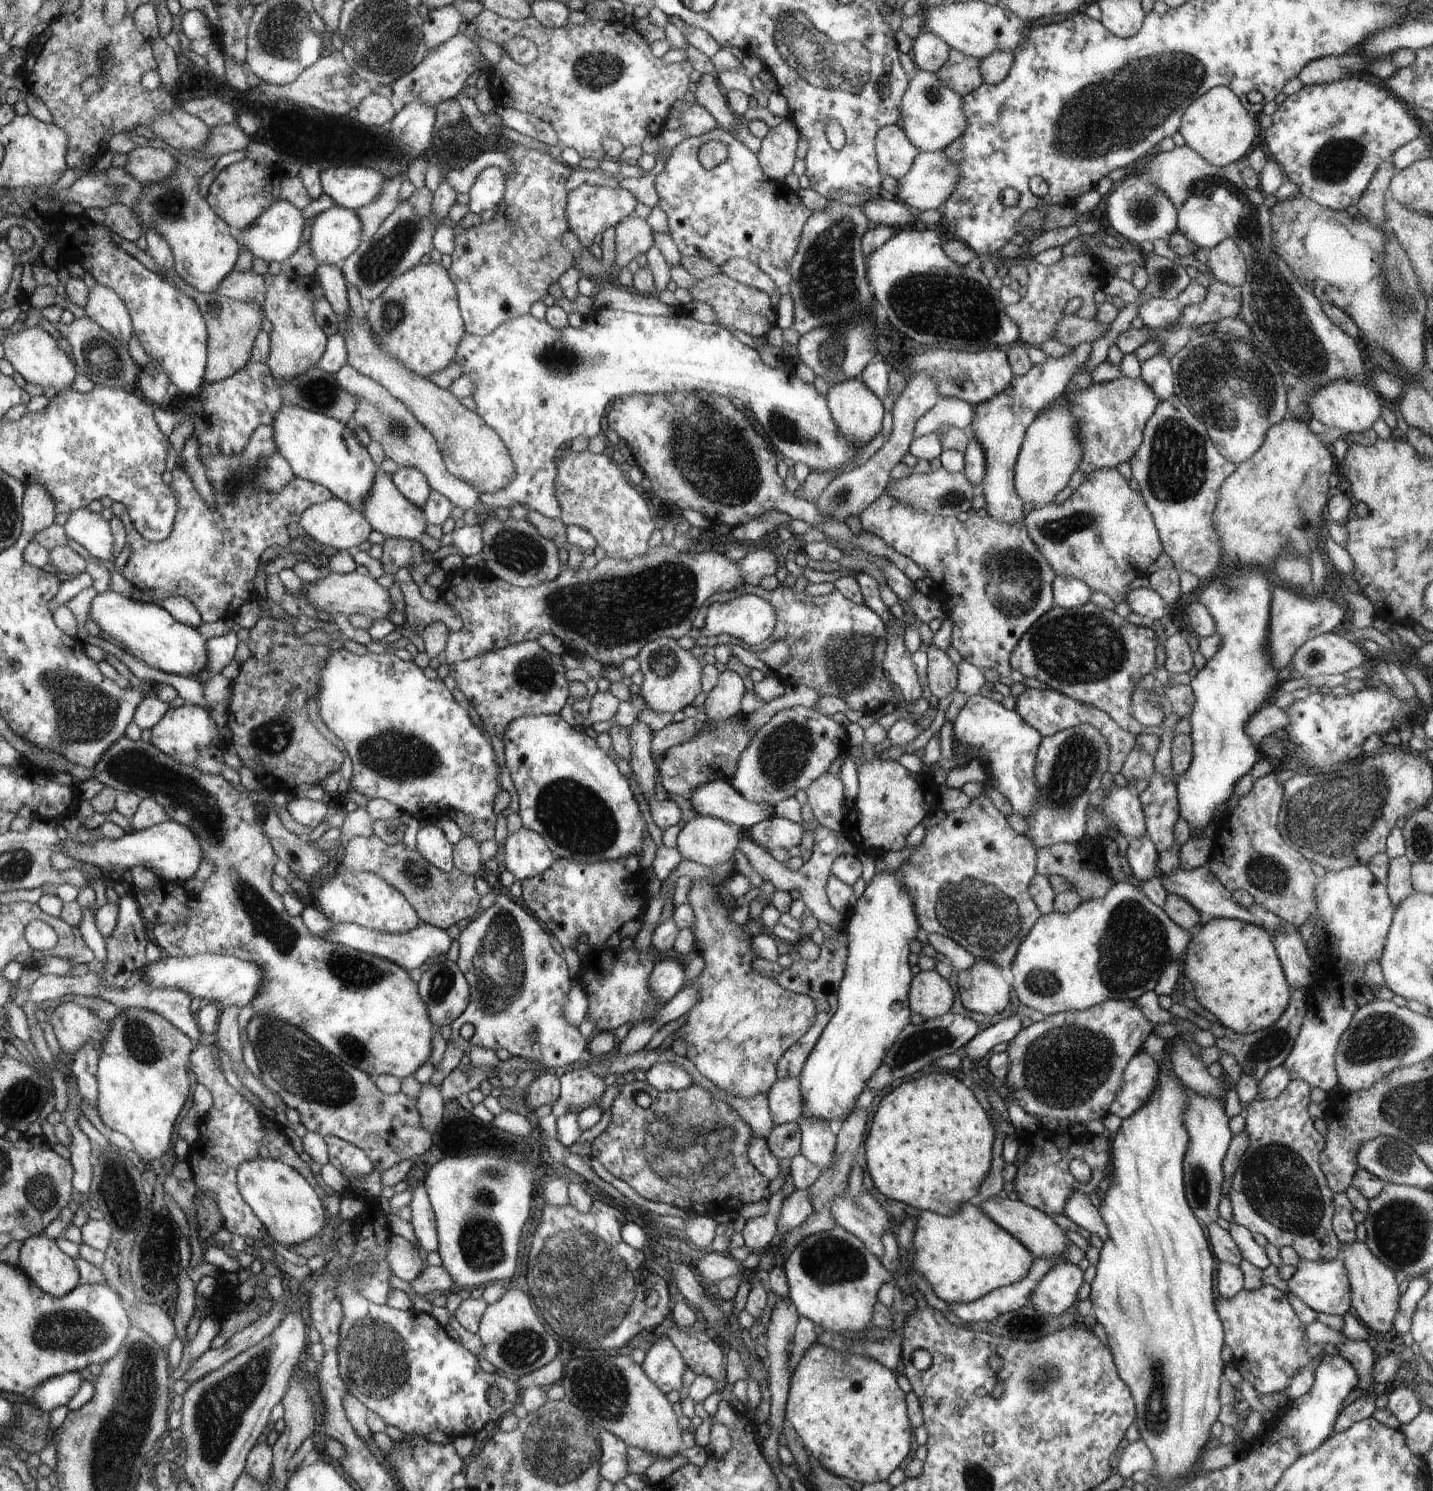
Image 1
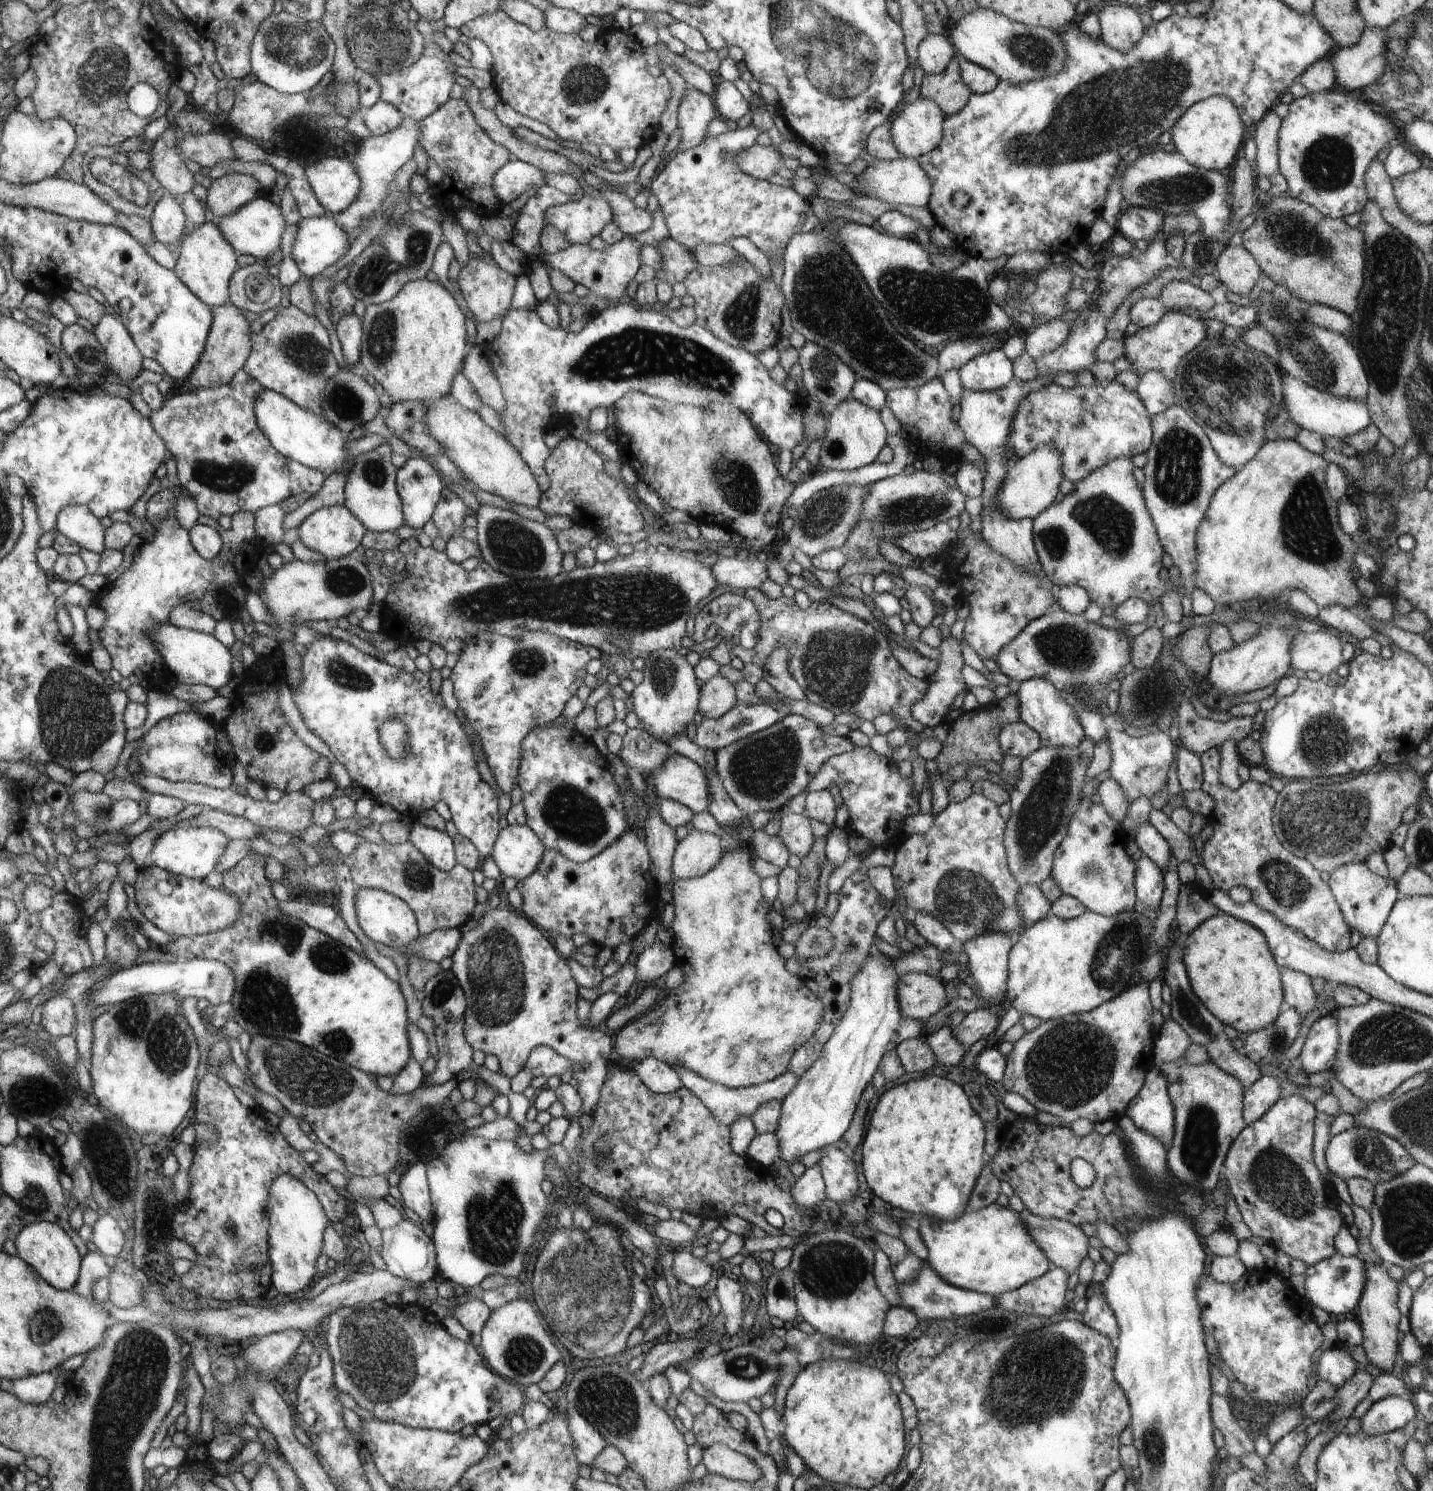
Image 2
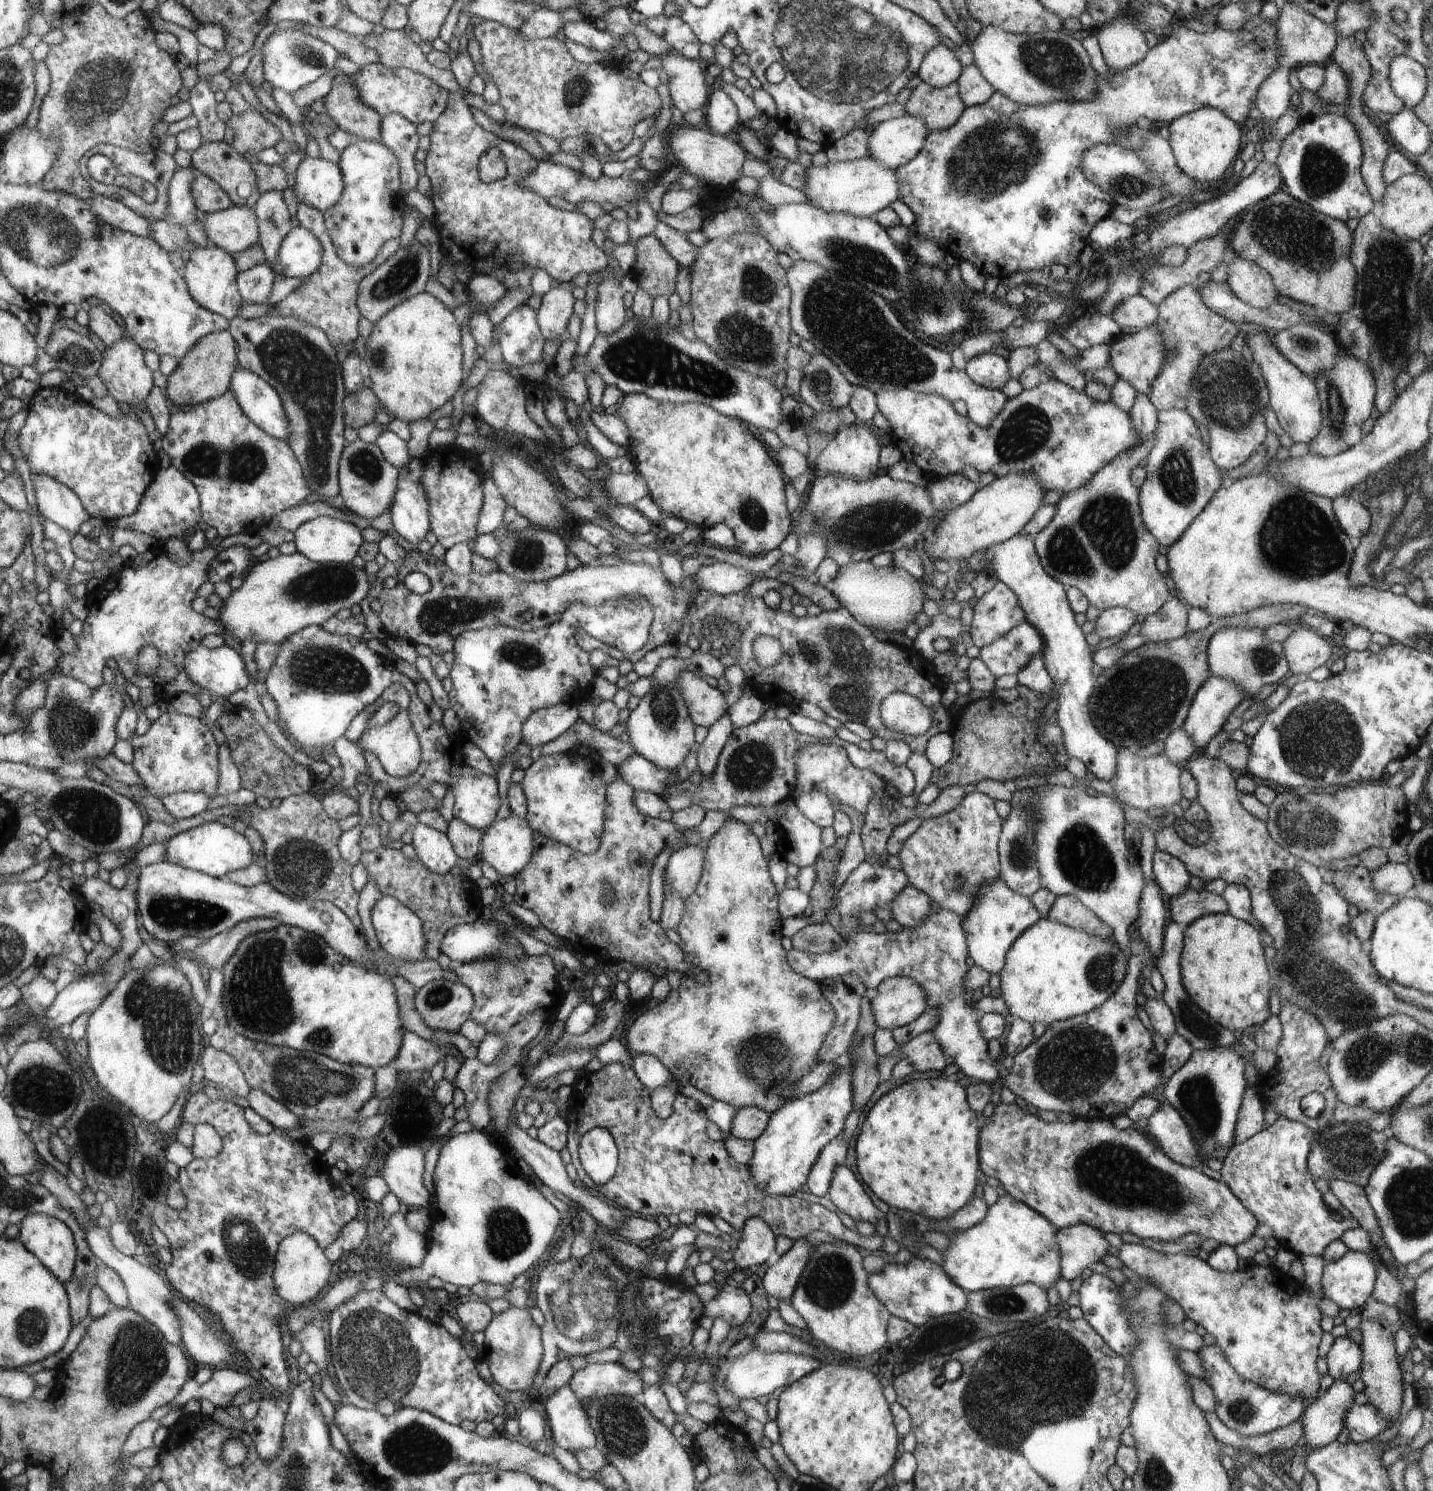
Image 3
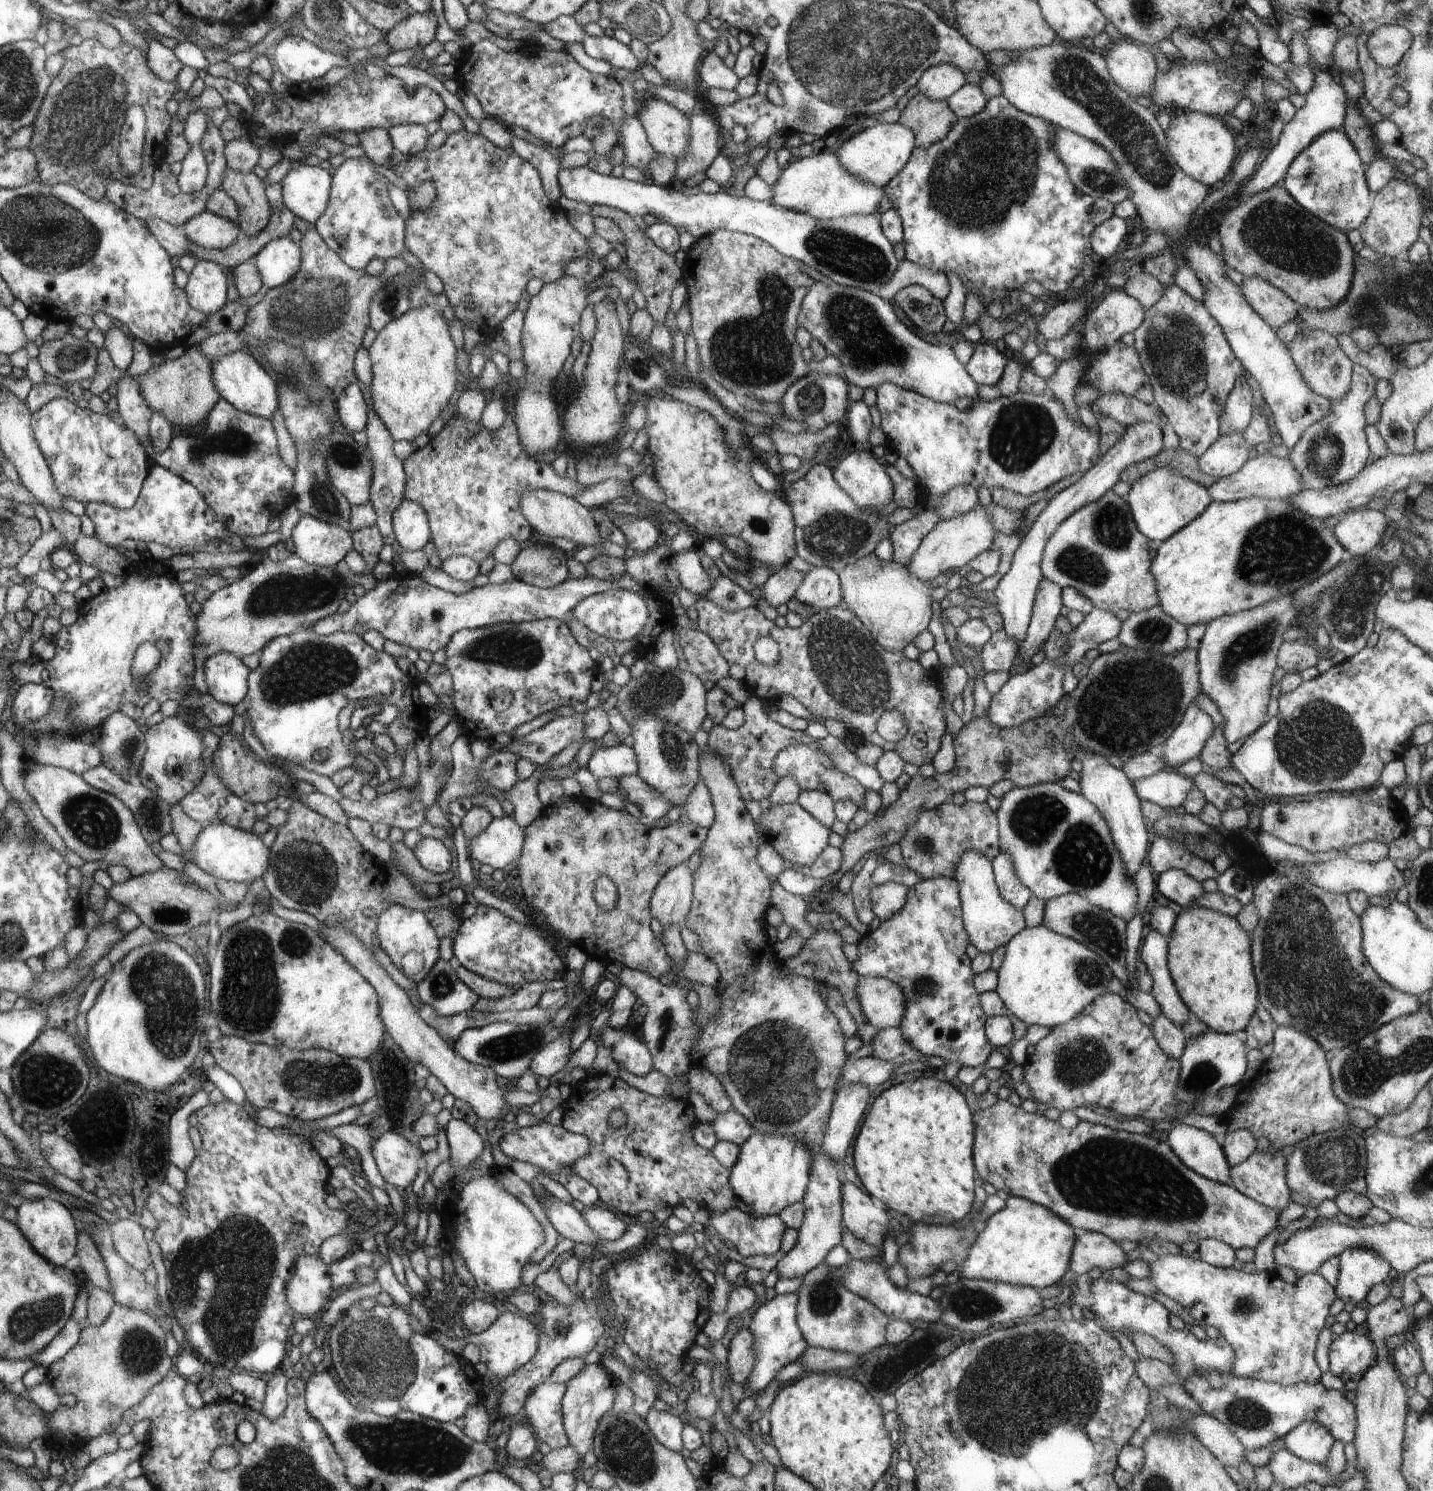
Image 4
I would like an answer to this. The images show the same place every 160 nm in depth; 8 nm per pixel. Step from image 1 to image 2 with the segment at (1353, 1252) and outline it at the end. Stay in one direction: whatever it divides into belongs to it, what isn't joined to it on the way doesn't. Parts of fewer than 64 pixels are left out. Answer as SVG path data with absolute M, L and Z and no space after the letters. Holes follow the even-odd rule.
M1366 1263L1367 1284L1364 1287L1362 1296L1358 1303L1358 1320L1362 1329L1363 1339L1362 1348L1366 1353L1366 1358L1372 1366L1380 1368L1382 1374L1392 1374L1394 1360L1399 1350L1401 1334L1399 1332L1399 1320L1402 1315L1398 1311L1398 1286L1397 1282L1392 1279L1387 1272L1388 1266L1384 1264L1373 1265Z

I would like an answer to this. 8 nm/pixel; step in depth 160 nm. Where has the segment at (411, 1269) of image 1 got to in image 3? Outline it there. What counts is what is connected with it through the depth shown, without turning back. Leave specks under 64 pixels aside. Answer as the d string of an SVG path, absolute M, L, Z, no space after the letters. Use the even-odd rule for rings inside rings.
M400 1211L389 1216L388 1224L394 1238L389 1246L387 1266L400 1264L401 1270L406 1267L419 1267L427 1253L429 1236L413 1231Z

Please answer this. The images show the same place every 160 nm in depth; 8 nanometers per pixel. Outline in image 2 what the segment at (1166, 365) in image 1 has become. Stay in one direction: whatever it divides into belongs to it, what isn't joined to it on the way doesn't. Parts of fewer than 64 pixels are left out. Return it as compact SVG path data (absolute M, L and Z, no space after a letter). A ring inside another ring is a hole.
M1156 371L1144 373L1135 391L1151 415L1160 414L1176 404L1172 381Z

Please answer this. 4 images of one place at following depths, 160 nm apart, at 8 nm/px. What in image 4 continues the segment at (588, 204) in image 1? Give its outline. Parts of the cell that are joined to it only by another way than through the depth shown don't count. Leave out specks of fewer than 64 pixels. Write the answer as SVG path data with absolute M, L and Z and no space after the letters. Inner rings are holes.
M465 128L451 132L440 148L410 155L393 170L404 180L407 192L422 182L434 182L436 186L436 200L426 212L411 210L406 222L406 247L425 271L440 277L444 296L451 302L456 318L468 329L496 328L516 310L530 280L539 278L544 284L558 282L567 274L571 262L587 259L592 254L586 238L572 228L564 212L552 210L552 202L546 198L540 184L538 170L512 148L498 148L484 136L472 134Z

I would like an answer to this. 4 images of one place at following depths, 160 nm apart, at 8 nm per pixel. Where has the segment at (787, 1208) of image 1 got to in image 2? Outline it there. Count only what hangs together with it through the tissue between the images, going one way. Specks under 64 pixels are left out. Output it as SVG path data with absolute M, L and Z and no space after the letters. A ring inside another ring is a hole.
M818 1163L806 1167L805 1172L796 1180L794 1189L791 1190L799 1207L808 1207L814 1211L819 1202L827 1198L825 1180Z

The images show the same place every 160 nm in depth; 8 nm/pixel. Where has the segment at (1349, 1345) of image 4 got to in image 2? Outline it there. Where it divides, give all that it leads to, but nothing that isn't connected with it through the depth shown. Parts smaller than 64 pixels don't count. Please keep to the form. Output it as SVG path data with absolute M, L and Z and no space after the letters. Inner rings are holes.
M1336 1345L1321 1355L1316 1372L1318 1379L1331 1382L1336 1388L1349 1381L1359 1366L1356 1361L1344 1351L1341 1345Z

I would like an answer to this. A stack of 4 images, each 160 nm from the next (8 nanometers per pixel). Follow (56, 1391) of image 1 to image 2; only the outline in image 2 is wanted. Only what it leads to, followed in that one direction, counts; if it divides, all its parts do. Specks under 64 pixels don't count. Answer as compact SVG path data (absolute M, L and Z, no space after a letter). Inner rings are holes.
M49 1372L40 1374L28 1374L24 1378L14 1379L10 1393L16 1395L22 1402L33 1405L44 1404L52 1399L52 1393L56 1388L56 1375Z

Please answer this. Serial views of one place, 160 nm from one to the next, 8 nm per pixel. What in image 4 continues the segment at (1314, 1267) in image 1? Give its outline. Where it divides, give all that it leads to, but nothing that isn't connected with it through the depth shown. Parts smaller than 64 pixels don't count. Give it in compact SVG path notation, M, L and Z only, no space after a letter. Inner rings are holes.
M1353 1248L1339 1256L1339 1277L1336 1296L1345 1304L1364 1305L1373 1286L1391 1282L1393 1268L1378 1252Z

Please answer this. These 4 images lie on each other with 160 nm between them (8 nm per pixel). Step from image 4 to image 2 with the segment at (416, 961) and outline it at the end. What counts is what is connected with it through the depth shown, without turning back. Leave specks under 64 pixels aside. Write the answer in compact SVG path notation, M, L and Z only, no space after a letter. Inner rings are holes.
M359 889L356 890L358 892L355 896L357 920L370 940L392 946L392 948L404 949L420 936L415 914L406 902L383 890Z

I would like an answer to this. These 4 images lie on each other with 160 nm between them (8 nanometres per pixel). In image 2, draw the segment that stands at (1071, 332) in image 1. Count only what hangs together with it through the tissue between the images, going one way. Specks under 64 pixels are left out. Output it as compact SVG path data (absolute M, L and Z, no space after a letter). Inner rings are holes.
M1052 319L1047 324L1034 326L1027 334L1025 352L1035 361L1052 352L1067 339L1071 327L1060 319Z

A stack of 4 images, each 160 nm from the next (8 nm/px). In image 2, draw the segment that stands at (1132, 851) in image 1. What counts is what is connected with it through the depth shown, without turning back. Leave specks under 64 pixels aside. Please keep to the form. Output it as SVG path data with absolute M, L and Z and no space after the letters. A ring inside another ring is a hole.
M1144 854L1137 860L1135 897L1152 916L1155 916L1159 912L1165 889L1163 870Z

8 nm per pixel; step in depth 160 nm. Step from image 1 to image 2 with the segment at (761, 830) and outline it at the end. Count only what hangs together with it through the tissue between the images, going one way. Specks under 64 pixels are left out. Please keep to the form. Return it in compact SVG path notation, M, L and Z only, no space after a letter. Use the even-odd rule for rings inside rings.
M790 813L781 816L780 830L778 830L777 836L782 840L784 846L788 849L790 854L796 854L801 860L811 852L817 838L812 833L812 824L810 819L802 814Z

